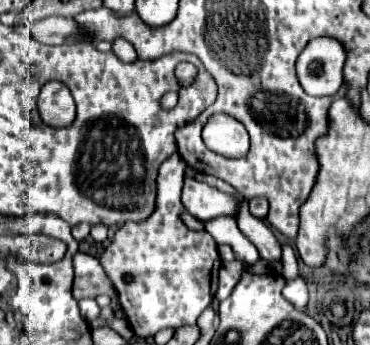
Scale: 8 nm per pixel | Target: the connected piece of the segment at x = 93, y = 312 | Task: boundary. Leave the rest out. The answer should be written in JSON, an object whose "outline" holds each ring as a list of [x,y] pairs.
{"outline":[[[89,298],[89,300],[79,300],[79,308],[81,308],[81,314],[83,314],[85,320],[93,322],[93,320],[99,318],[99,306],[97,306],[97,302],[95,302],[93,298]]]}

